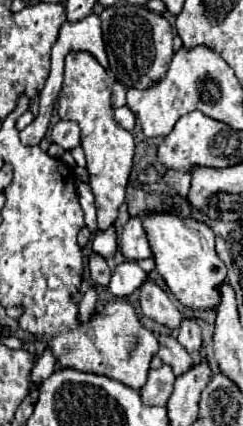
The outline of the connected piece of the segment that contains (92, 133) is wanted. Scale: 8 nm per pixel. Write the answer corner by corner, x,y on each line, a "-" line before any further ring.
70,52
64,58
64,84
58,98
58,114
62,120
74,120
80,126
80,144
86,154
90,186
98,208
98,230
106,230
118,216
134,156
132,134
114,122
114,108
110,104
112,82
110,74
92,54

